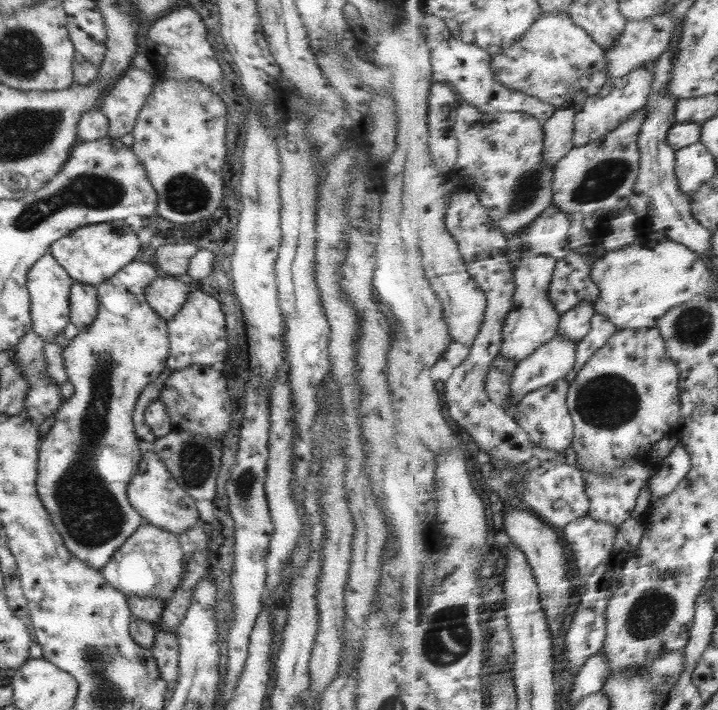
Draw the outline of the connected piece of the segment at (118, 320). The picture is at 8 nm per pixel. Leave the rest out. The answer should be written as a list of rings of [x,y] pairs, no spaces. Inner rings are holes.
[[[130,262],[126,264],[121,270],[118,270],[117,274],[114,274],[112,278],[108,279],[104,283],[95,286],[96,300],[98,300],[98,315],[94,319],[94,322],[84,330],[79,330],[80,333],[72,338],[70,343],[63,348],[62,358],[64,358],[64,366],[66,374],[68,375],[68,381],[74,386],[74,394],[65,399],[57,412],[55,413],[54,424],[52,424],[47,435],[42,436],[39,444],[39,457],[37,462],[37,493],[41,498],[42,504],[48,511],[51,522],[56,530],[61,534],[62,540],[66,545],[66,548],[76,557],[78,560],[86,563],[86,566],[91,566],[96,570],[100,570],[106,563],[112,558],[112,555],[122,546],[122,543],[131,535],[134,531],[144,524],[145,519],[142,518],[139,512],[129,503],[127,497],[127,488],[129,487],[130,479],[136,474],[141,461],[140,447],[141,441],[136,436],[134,431],[134,423],[132,423],[132,412],[134,412],[134,406],[140,396],[140,392],[148,386],[148,384],[154,382],[167,368],[167,358],[169,355],[169,332],[167,331],[167,322],[158,317],[152,307],[148,305],[146,301],[145,288],[154,281],[158,274],[155,266],[147,264],[146,262]]]

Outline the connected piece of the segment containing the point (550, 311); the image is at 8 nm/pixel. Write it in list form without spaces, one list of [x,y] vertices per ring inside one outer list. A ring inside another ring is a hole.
[[[522,251],[522,261],[516,271],[518,282],[516,293],[516,306],[506,320],[505,337],[500,356],[511,358],[522,363],[530,358],[538,349],[552,342],[560,333],[562,314],[556,310],[550,300],[552,282],[560,260],[556,257],[544,257],[530,251]]]

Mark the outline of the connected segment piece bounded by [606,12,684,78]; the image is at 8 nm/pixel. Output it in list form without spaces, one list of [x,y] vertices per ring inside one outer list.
[[[666,12],[656,18],[647,18],[640,22],[630,21],[622,38],[616,42],[616,46],[606,48],[611,78],[624,78],[646,62],[657,60],[672,46],[674,38],[678,36],[677,30],[682,25],[684,24],[681,24],[677,18]]]

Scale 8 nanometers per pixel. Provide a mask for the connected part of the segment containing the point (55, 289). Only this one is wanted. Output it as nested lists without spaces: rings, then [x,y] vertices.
[[[50,254],[41,256],[30,268],[27,278],[27,287],[31,301],[31,330],[43,340],[56,342],[56,336],[60,332],[64,332],[64,328],[68,326],[70,313],[68,297],[70,297],[71,286],[74,281]]]

